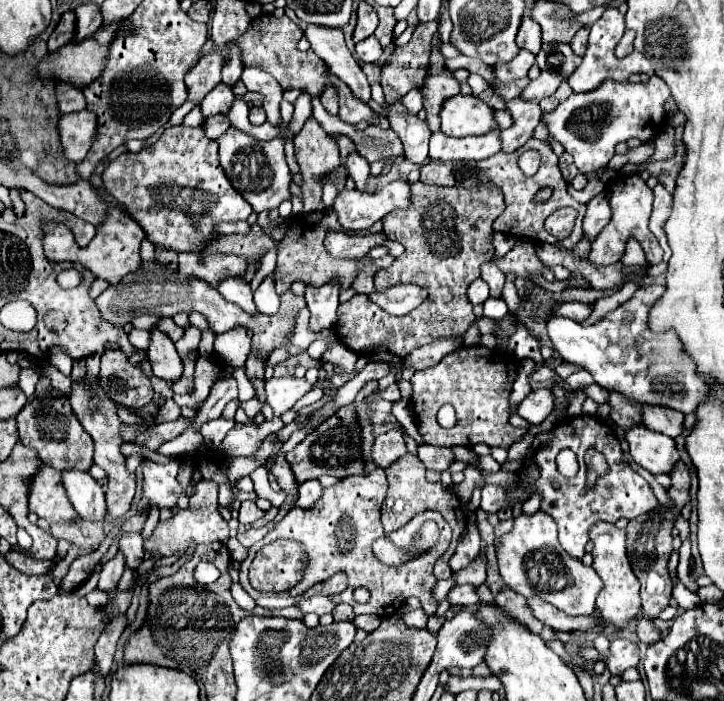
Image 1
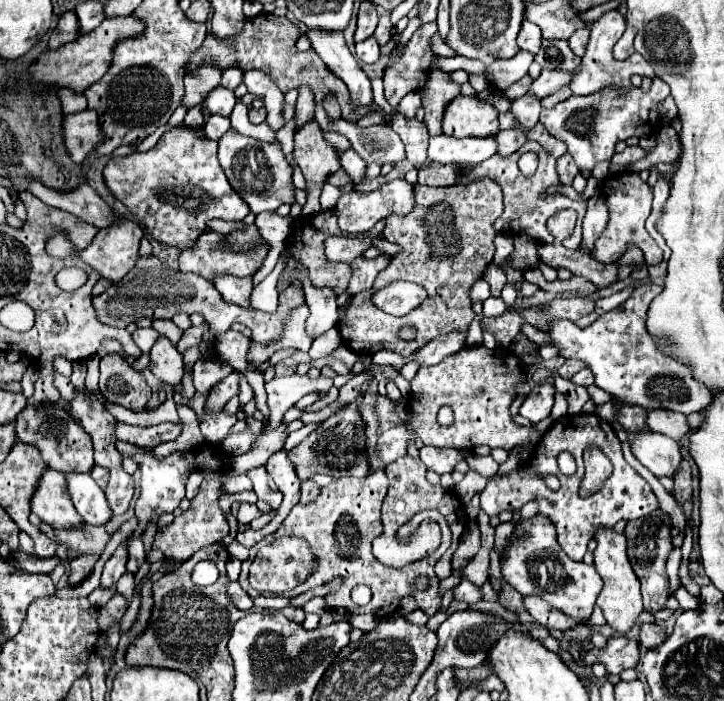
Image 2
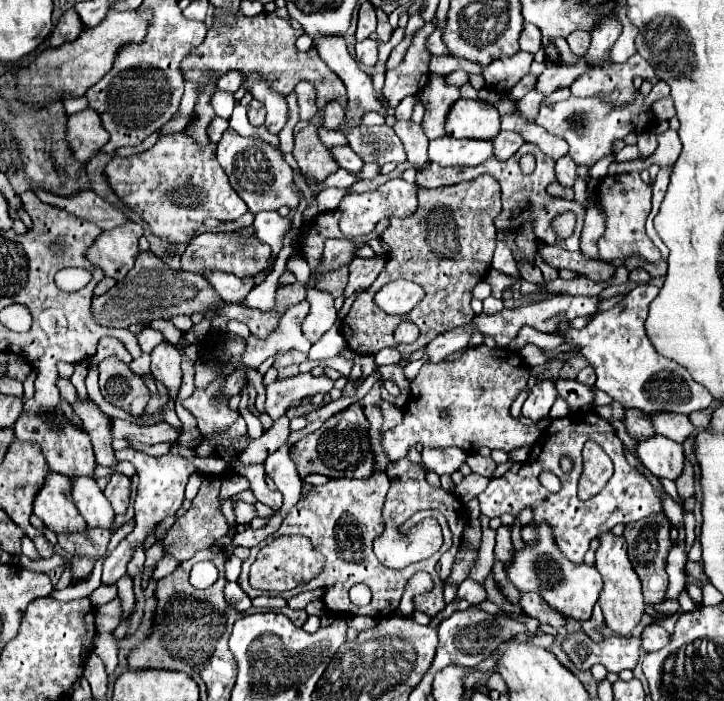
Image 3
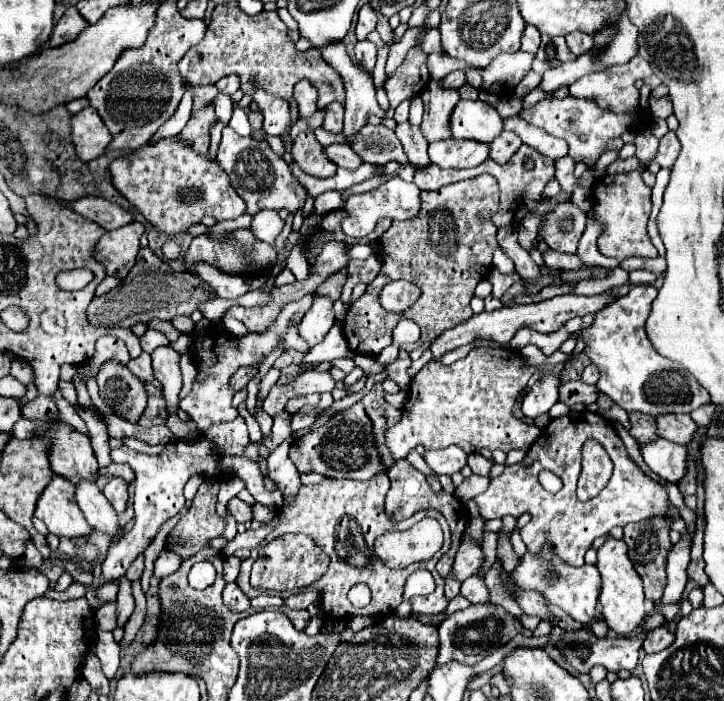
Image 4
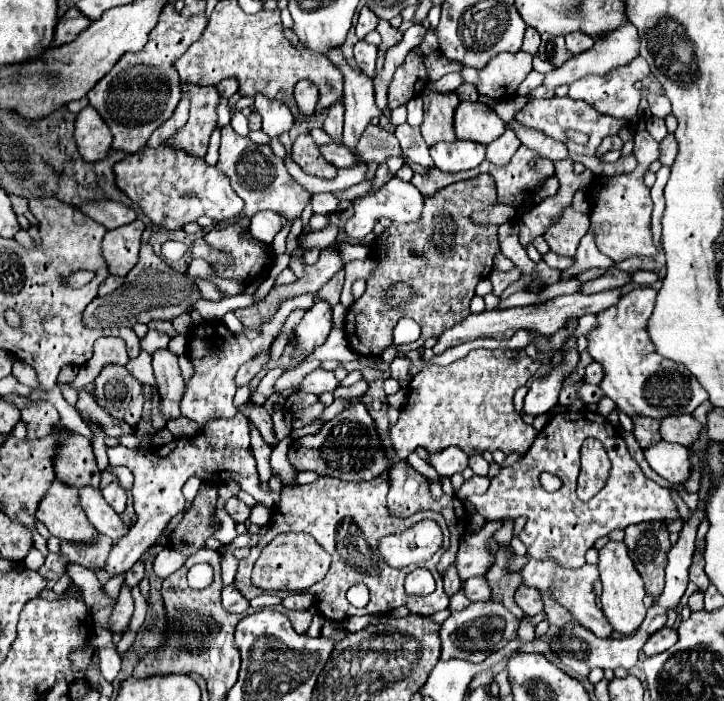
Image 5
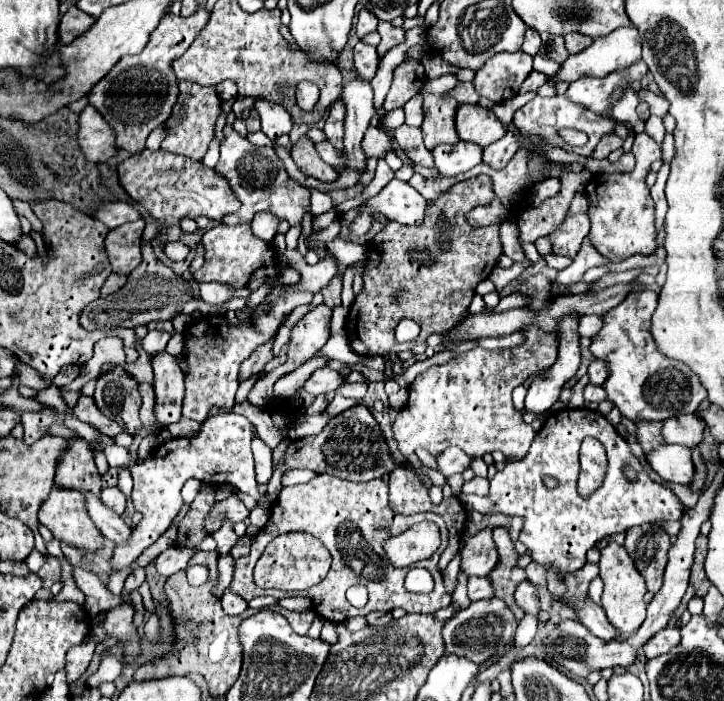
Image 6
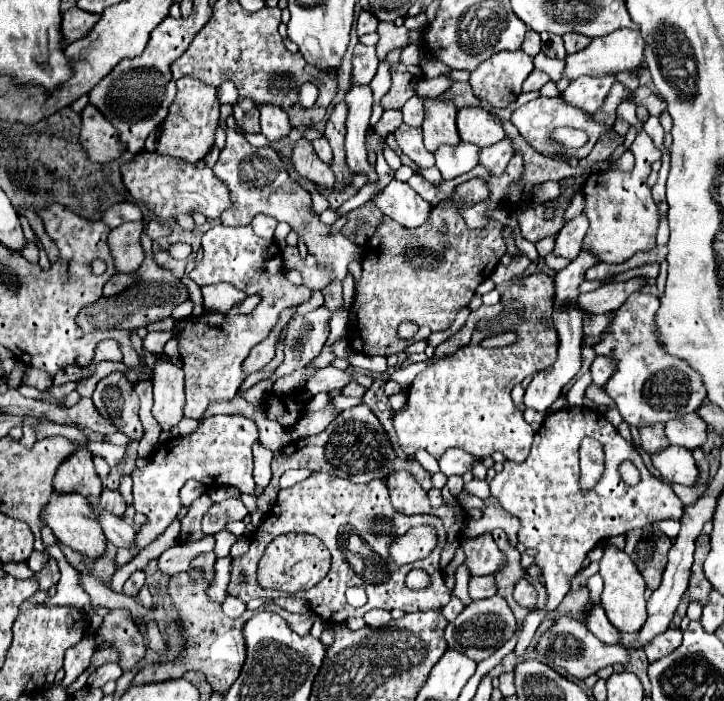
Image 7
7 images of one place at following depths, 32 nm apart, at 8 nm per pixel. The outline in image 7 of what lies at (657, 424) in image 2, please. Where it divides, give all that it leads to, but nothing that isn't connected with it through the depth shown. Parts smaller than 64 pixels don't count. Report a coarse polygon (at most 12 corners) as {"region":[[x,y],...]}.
{"region":[[698,414],[668,422],[670,444],[694,450],[706,442],[706,422]]}

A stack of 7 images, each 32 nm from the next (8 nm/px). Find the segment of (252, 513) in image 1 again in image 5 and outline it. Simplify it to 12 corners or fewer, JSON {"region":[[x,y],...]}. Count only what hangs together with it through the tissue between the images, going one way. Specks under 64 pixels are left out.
{"region":[[236,496],[226,502],[228,512],[236,522],[250,518],[250,508]]}

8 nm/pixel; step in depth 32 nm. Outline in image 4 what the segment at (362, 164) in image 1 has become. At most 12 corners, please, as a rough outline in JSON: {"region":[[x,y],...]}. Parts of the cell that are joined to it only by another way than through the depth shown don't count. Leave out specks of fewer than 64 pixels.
{"region":[[332,144],[326,154],[334,164],[356,170],[362,164],[350,144]]}

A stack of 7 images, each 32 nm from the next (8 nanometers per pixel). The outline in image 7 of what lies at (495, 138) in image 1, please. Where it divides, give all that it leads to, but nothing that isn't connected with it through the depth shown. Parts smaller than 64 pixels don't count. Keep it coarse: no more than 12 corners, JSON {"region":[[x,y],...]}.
{"region":[[460,142],[434,152],[436,168],[450,180],[478,164],[478,146]]}

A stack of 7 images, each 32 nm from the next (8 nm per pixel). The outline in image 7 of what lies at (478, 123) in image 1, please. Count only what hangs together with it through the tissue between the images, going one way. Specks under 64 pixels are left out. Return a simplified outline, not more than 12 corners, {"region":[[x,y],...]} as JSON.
{"region":[[484,108],[458,110],[458,134],[480,148],[502,140],[502,122]]}

